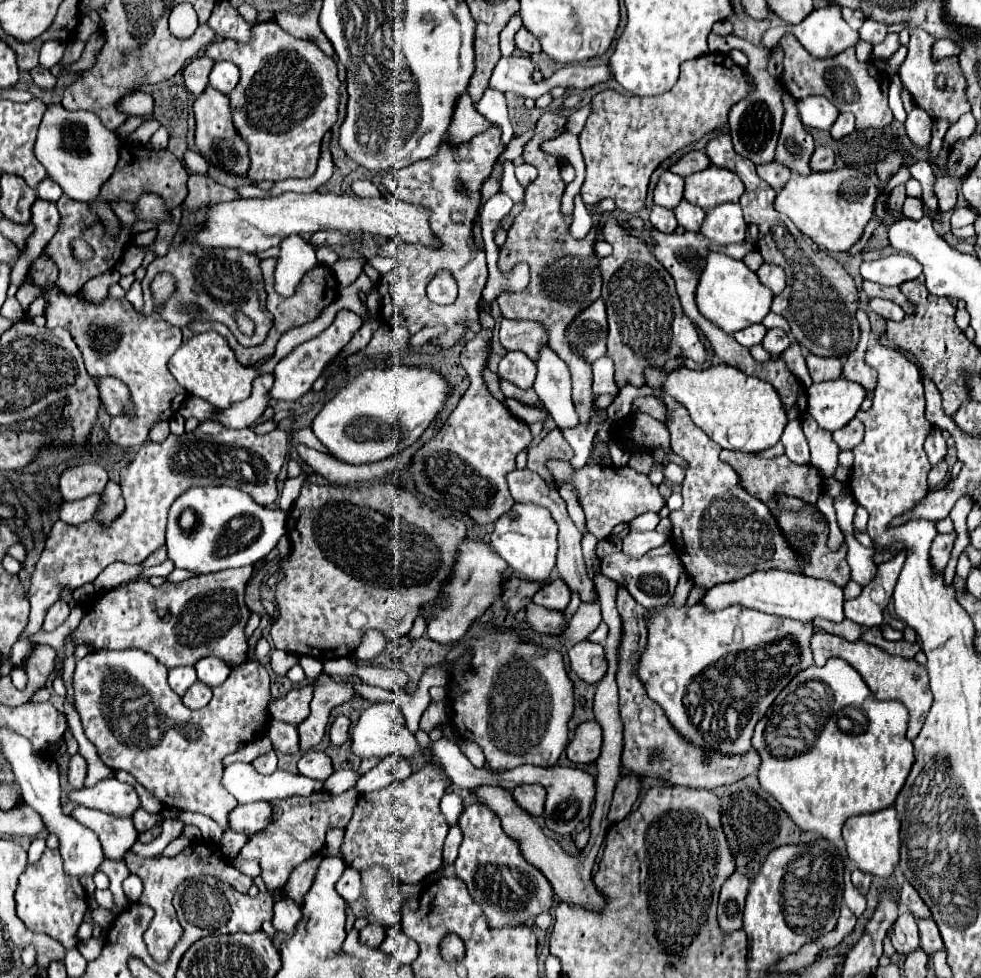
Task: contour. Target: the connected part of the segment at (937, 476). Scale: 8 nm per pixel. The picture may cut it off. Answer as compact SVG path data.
M943 461L943 463L939 463L939 465L935 465L935 467L929 471L929 487L931 487L931 489L935 489L937 485L941 485L941 483L945 481L947 473L949 473L949 467L947 467L947 463L945 463L945 461Z

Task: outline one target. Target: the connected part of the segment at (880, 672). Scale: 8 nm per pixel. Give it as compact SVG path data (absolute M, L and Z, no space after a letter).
M817 631L813 637L811 637L811 651L813 651L813 659L815 659L815 665L825 665L825 661L829 657L839 657L843 661L847 661L855 671L859 671L859 675L863 677L863 681L867 683L867 687L873 691L873 695L881 701L887 701L887 699L895 699L895 701L901 701L907 711L909 711L909 727L907 727L907 739L915 739L917 733L921 731L923 727L923 719L931 707L931 691L929 691L929 677L927 669L919 663L915 663L915 659L903 659L903 657L895 657L895 655L889 655L885 653L883 649L875 647L875 645L869 645L865 641L847 641L839 635L831 635L831 633L825 633L825 631Z

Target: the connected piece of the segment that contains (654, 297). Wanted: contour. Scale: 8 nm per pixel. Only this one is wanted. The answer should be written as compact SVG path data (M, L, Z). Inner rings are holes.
M617 215L607 217L607 223L601 227L601 235L613 245L615 251L609 257L599 259L599 271L603 279L601 299L605 301L609 321L607 355L615 363L615 383L619 387L643 387L643 369L647 365L665 365L677 355L685 355L697 363L703 363L705 347L699 339L699 333L681 309L673 277L653 257L647 241L633 237L621 225Z

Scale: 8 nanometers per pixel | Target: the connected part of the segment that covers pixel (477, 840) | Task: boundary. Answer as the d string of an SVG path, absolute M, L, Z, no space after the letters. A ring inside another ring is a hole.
M477 801L469 805L459 819L459 827L463 831L463 843L455 859L455 873L465 881L471 897L479 901L491 927L523 925L553 907L553 887L545 881L541 869L521 857L521 845L501 829L499 817L493 817L485 803ZM497 873L501 873L505 885L497 885Z

